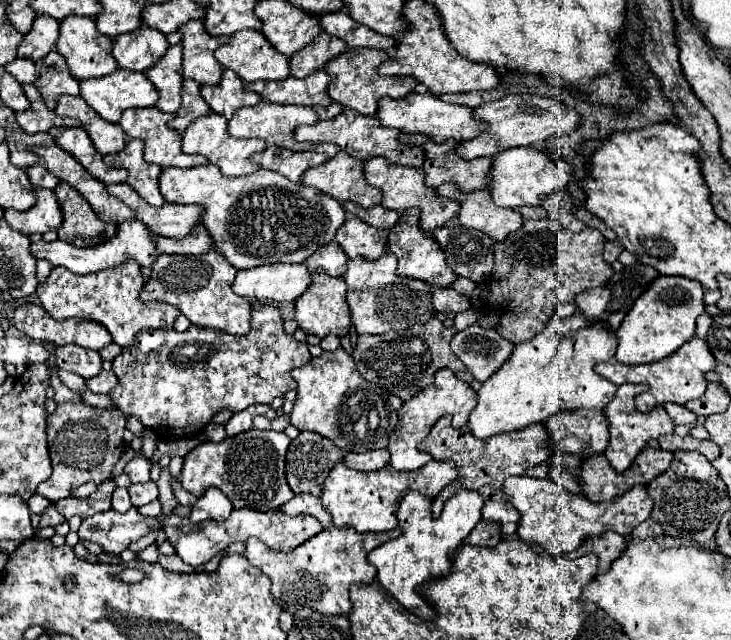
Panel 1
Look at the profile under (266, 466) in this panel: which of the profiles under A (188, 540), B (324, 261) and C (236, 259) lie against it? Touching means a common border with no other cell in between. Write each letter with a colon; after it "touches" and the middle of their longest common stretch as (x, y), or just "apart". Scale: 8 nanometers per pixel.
A: touches (256, 509)
B: apart
C: apart

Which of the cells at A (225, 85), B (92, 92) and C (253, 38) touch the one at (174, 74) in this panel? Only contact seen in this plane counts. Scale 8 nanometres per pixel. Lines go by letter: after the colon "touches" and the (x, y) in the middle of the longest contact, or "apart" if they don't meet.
A: apart
B: touches (154, 87)
C: apart

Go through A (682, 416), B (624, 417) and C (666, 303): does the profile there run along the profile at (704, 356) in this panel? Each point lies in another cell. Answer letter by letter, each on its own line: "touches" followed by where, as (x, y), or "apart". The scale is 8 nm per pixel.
A: touches (674, 403)
B: touches (638, 394)
C: touches (653, 361)

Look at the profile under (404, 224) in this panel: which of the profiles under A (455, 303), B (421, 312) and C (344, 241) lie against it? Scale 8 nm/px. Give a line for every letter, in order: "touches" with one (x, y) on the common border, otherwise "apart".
A: touches (442, 286)
B: touches (407, 277)
C: touches (386, 240)

